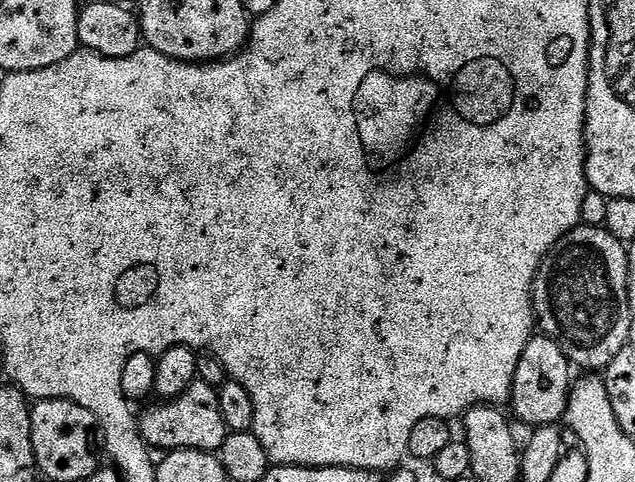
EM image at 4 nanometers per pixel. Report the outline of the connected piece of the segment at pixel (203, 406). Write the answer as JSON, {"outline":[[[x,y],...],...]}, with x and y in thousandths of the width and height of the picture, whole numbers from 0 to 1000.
{"outline":[[[309,790],[290,820],[265,826],[252,844],[231,844],[219,861],[224,917],[239,932],[343,938],[357,913],[361,888],[348,857],[345,813],[328,795]]]}

